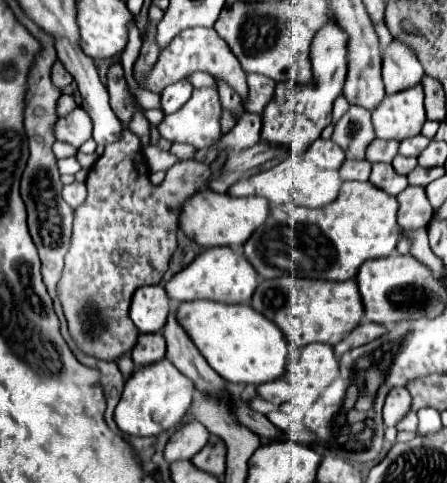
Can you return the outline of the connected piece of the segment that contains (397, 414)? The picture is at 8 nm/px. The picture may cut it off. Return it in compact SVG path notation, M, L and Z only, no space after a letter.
M404 387L392 389L384 403L384 423L386 425L398 425L398 421L404 419L404 415L412 409L410 405L412 397Z

